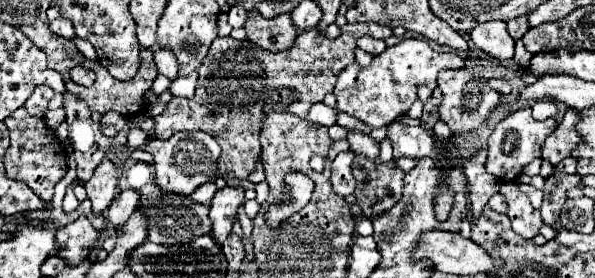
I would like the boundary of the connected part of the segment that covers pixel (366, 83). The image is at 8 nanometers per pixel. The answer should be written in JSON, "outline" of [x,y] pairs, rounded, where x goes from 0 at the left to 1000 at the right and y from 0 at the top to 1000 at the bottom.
{"outline":[[[676,144],[666,165],[652,165],[639,201],[629,201],[622,237],[592,230],[585,252],[568,266],[561,309],[561,345],[568,360],[565,388],[588,417],[598,417],[625,460],[642,460],[662,439],[672,410],[686,403],[689,374],[703,353],[703,309],[733,309],[733,273],[739,252],[773,252],[783,216],[770,194],[729,187],[716,144]]]}

